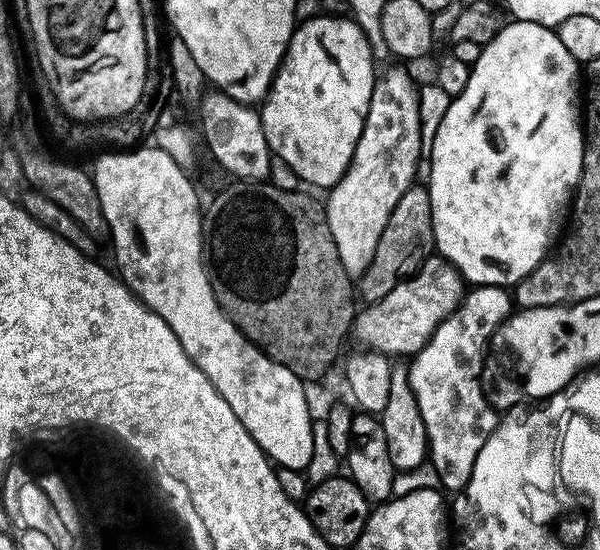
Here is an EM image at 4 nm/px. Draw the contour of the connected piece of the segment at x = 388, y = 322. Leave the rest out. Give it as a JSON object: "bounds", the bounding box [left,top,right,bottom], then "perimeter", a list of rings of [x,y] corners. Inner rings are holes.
{"bounds":[353,257,465,357],"perimeter":[[[432,257],[379,302],[364,306],[364,311],[362,308],[355,316],[353,331],[367,342],[364,344],[370,350],[388,357],[403,357],[406,351],[420,351],[431,342],[431,335],[458,310],[464,296],[465,280],[455,266],[442,257]]]}

